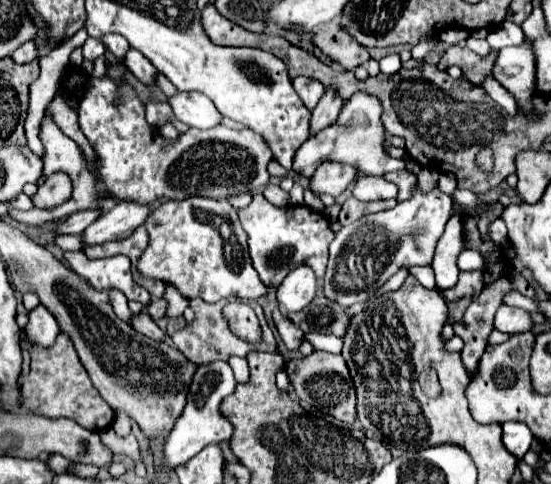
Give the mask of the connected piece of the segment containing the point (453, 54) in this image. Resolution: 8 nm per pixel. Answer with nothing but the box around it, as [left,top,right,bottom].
[438,45,498,85]

